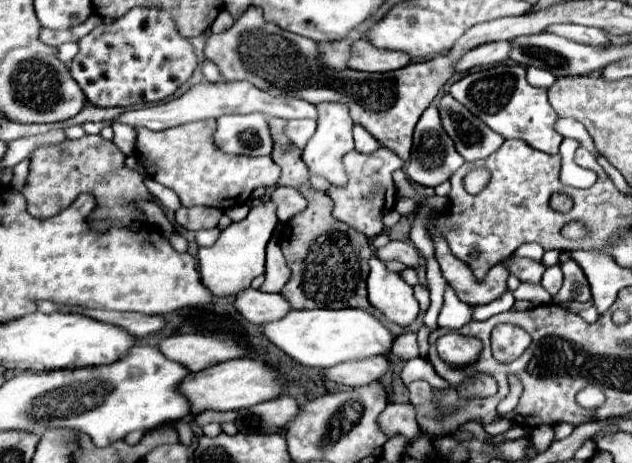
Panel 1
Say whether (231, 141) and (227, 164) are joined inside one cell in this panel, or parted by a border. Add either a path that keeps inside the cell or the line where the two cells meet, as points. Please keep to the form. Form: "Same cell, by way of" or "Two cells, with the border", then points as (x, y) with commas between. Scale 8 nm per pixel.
Two cells, with the border (217, 120), (217, 129), (213, 140), (214, 145), (221, 152), (252, 157), (271, 156)

